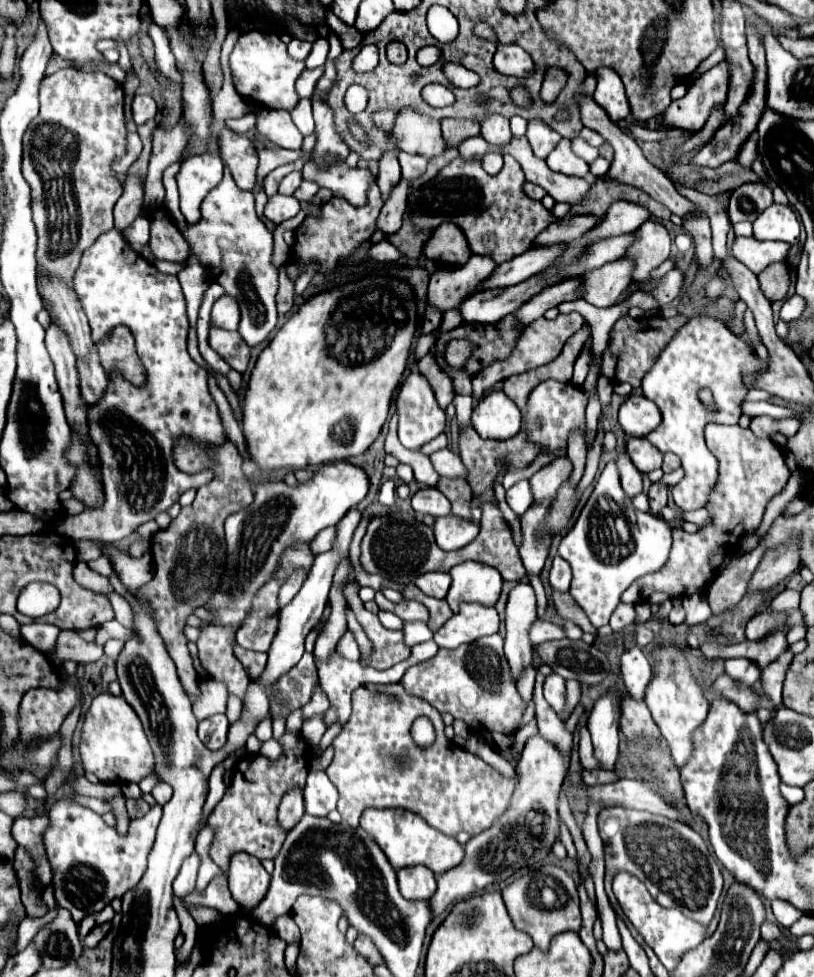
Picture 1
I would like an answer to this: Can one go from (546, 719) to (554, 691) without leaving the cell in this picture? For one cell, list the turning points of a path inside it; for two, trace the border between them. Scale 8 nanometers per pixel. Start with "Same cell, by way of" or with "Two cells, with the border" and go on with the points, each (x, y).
Two cells, with the border (546, 676), (544, 684), (545, 699), (549, 703), (550, 708), (553, 708), (553, 711), (559, 716), (559, 719), (564, 721)

